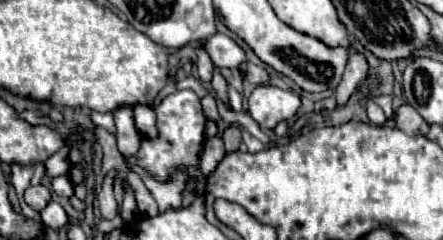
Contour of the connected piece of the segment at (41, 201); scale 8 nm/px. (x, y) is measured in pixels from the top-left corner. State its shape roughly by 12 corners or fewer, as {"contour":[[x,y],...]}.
{"contour":[[43,185],[30,186],[26,203],[41,211],[51,201],[51,191]]}

